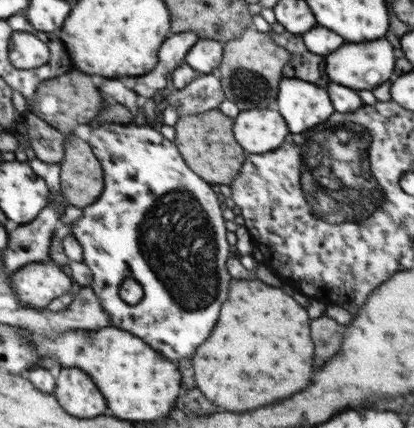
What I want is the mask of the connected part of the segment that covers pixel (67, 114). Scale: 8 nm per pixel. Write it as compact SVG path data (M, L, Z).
M75 69L41 83L36 90L34 104L27 104L26 110L69 136L77 124L91 125L92 120L99 120L100 112L103 110L102 92L96 88L90 75Z

